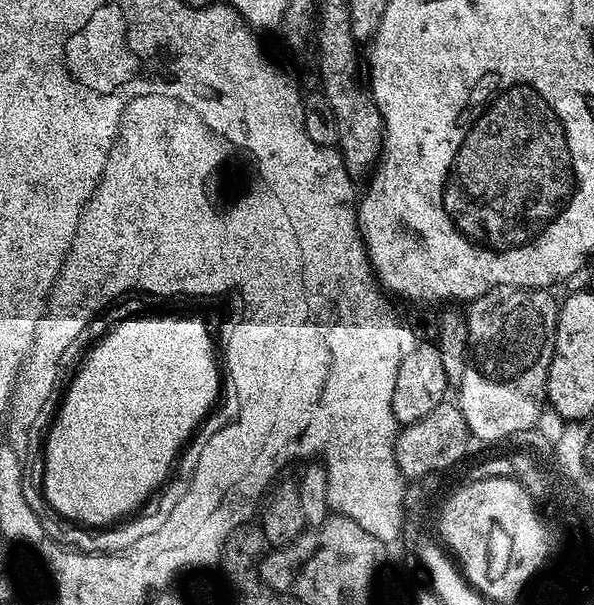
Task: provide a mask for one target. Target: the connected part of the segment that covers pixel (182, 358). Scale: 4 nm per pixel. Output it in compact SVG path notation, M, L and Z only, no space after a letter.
M169 316L165 320L153 320L150 318L146 321L133 322L126 325L116 321L112 325L112 330L107 334L107 342L99 342L96 346L94 343L88 349L85 366L81 367L80 371L69 382L69 385L73 388L73 398L79 402L80 400L87 402L87 410L79 410L77 412L75 410L73 412L72 407L63 410L61 417L52 422L51 430L47 434L45 443L48 452L43 457L43 495L45 495L49 504L53 504L53 508L58 512L59 517L68 519L76 524L82 524L87 528L106 528L126 519L128 516L134 515L148 501L146 498L151 493L154 495L166 483L178 461L180 452L192 439L194 432L199 428L197 426L207 412L211 408L212 410L214 409L221 394L221 372L216 347L214 350L208 328L203 321L197 319L200 317L179 317L183 316Z

